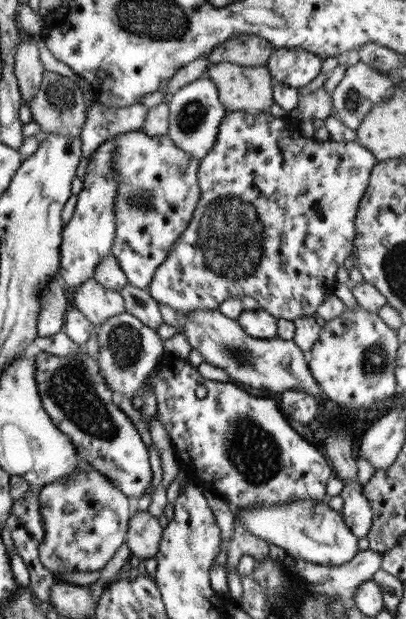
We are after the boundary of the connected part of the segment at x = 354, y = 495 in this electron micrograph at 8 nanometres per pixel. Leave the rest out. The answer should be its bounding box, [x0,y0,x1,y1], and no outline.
[339,481,372,538]

